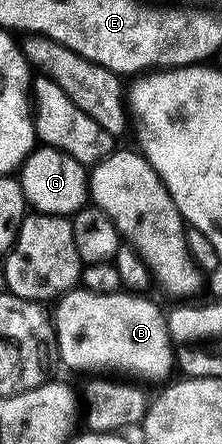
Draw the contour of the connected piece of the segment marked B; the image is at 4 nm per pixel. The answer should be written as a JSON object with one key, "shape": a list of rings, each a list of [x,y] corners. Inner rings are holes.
{"shape":[[[75,288],[53,303],[54,345],[57,357],[74,370],[102,370],[105,366],[127,366],[144,378],[166,374],[176,366],[174,344],[166,327],[166,314],[150,298],[138,292],[105,294],[85,288]]]}

